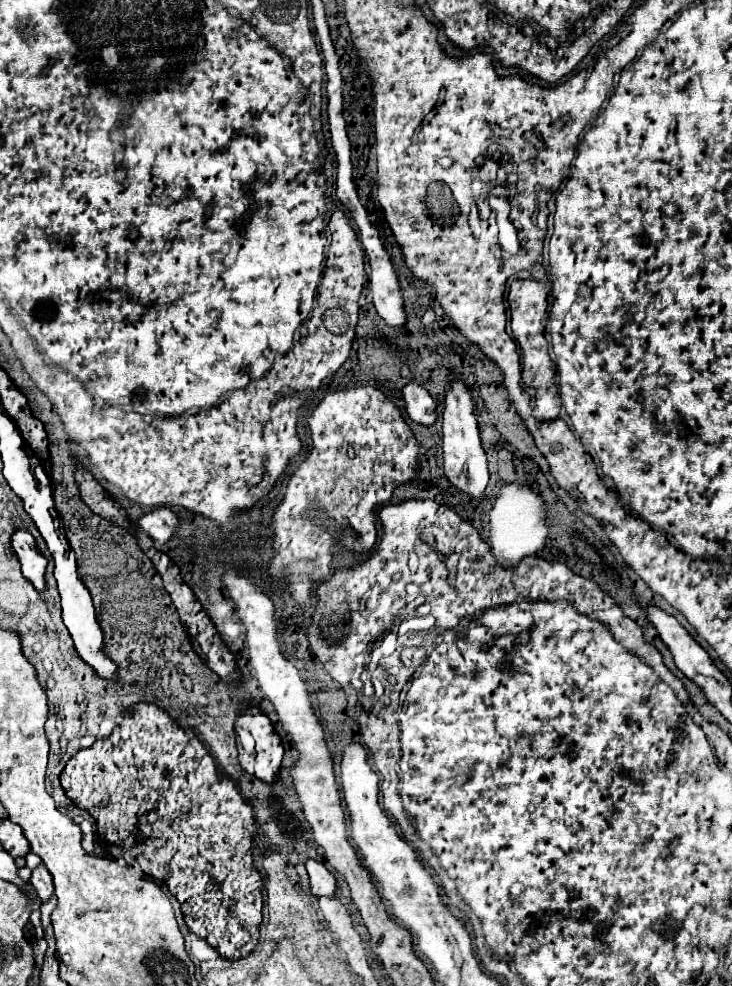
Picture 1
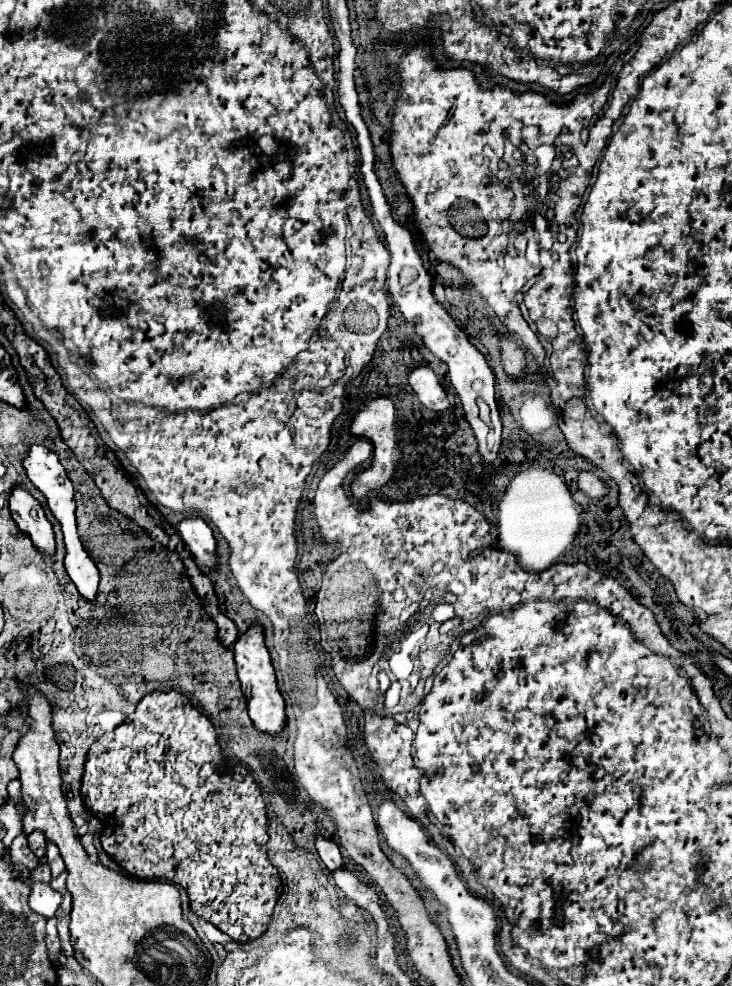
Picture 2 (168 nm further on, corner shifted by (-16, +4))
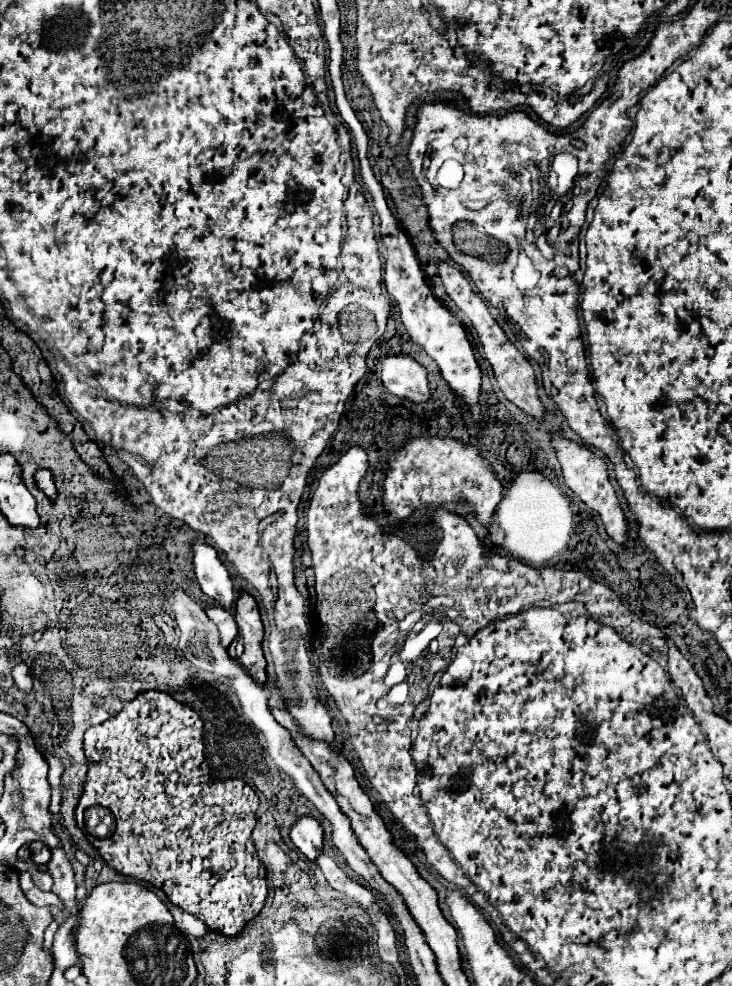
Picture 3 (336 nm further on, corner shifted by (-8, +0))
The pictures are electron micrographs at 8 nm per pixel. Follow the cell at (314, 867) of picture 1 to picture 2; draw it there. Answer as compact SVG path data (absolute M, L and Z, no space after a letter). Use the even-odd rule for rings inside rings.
M318 837L318 839L316 839L316 851L318 851L320 859L324 861L324 865L326 865L330 871L336 871L336 869L342 869L342 867L344 867L344 859L342 859L342 855L340 855L340 849L338 849L338 845L336 845L332 839Z

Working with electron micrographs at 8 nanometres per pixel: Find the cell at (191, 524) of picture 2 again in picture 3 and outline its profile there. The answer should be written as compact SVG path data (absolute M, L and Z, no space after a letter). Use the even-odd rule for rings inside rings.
M194 543L194 571L200 589L224 609L234 607L234 583L224 563L218 559L216 549L204 543Z

